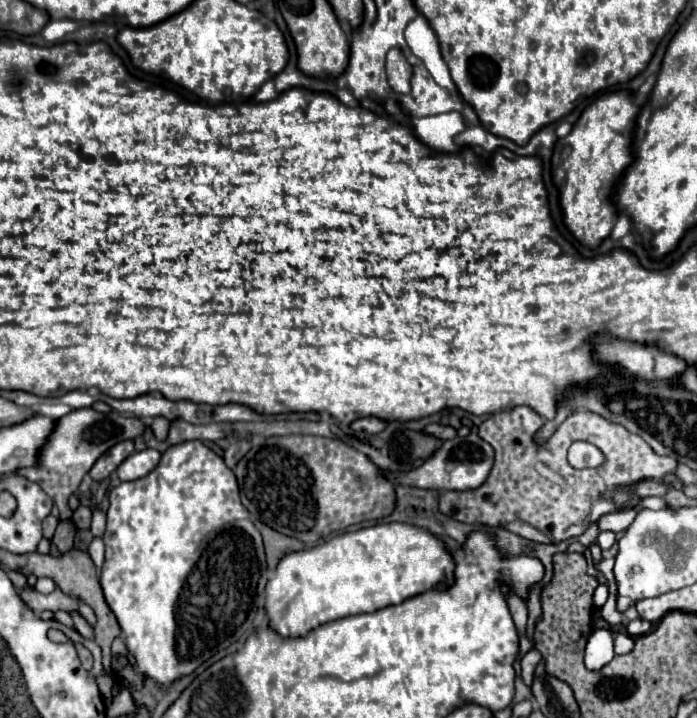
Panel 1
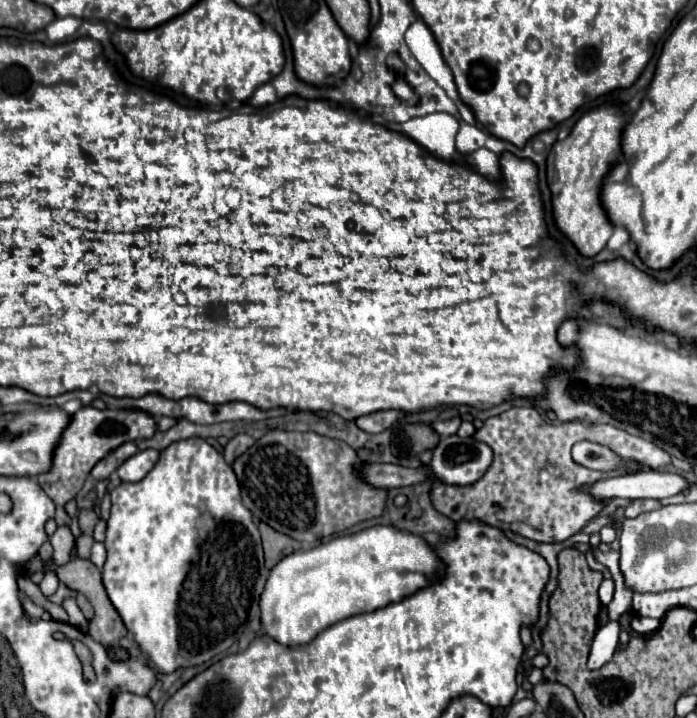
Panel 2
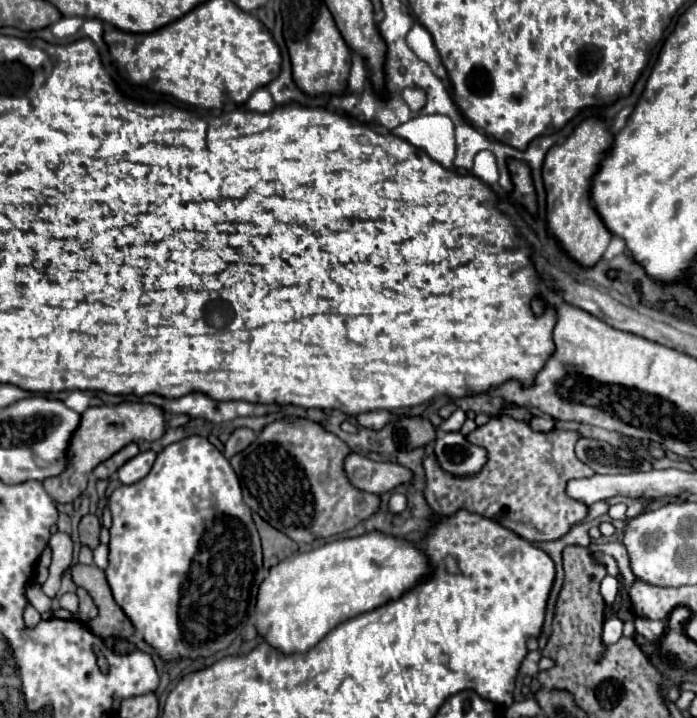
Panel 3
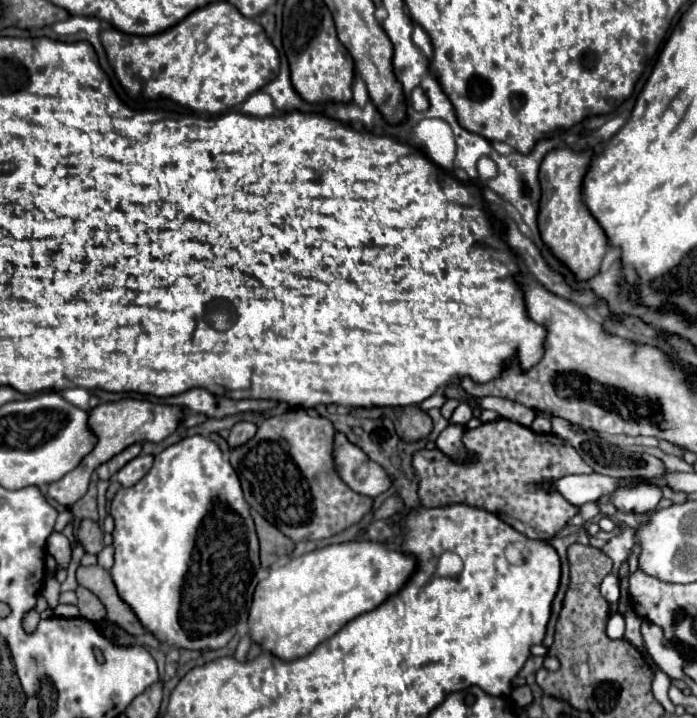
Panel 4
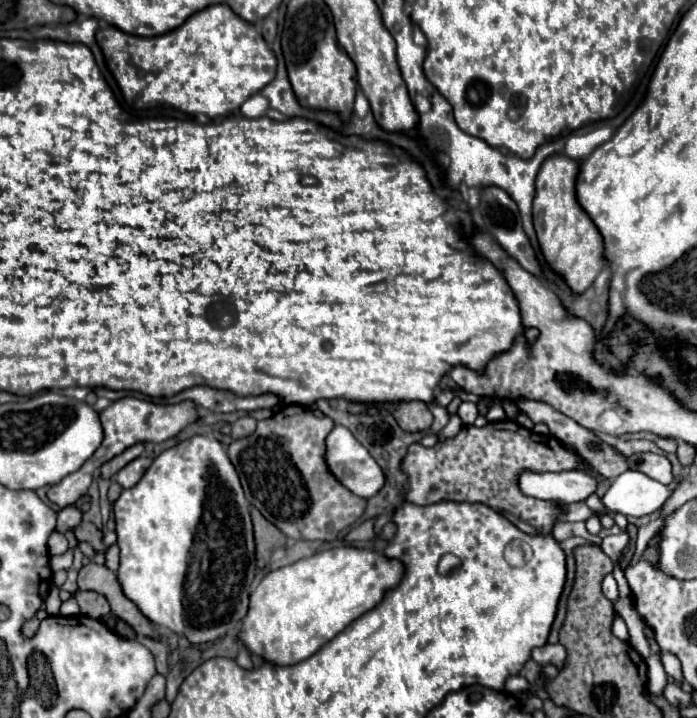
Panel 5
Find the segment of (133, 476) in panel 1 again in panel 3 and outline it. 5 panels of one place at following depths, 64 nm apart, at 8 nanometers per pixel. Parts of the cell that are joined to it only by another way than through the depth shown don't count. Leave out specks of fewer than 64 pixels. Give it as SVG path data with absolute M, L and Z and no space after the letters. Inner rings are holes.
M148 450L148 452L140 452L138 456L134 456L132 460L128 460L120 470L118 470L118 478L122 484L134 484L138 480L142 480L152 464L154 464L154 458L156 458L156 452Z

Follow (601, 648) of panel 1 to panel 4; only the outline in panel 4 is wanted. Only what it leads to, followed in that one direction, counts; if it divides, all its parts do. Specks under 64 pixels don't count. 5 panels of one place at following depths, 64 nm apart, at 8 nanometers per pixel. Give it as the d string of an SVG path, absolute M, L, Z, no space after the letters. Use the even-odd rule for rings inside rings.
M616 612L616 614L610 616L606 634L608 634L610 638L624 638L624 616L622 616L622 614Z

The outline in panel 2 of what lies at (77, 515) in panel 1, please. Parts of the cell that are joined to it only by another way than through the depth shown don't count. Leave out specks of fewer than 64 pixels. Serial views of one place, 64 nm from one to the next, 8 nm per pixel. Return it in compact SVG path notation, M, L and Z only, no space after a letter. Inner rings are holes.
M80 510L78 522L80 522L82 534L92 536L92 534L94 534L94 526L96 526L96 522L98 522L98 516L96 516L94 510Z

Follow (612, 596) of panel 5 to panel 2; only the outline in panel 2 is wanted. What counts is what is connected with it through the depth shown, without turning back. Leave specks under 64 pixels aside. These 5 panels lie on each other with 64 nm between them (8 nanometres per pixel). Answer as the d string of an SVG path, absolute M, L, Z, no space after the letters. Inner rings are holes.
M610 578L602 580L598 594L600 594L600 602L602 602L602 604L610 604L610 600L612 600L612 596L614 596L614 582L612 582Z

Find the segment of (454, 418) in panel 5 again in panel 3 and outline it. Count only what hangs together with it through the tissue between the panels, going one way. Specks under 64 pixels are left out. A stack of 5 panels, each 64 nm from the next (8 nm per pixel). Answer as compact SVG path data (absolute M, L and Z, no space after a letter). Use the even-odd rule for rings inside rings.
M444 432L434 440L440 466L456 476L476 474L486 462L486 450L470 444L460 432Z

